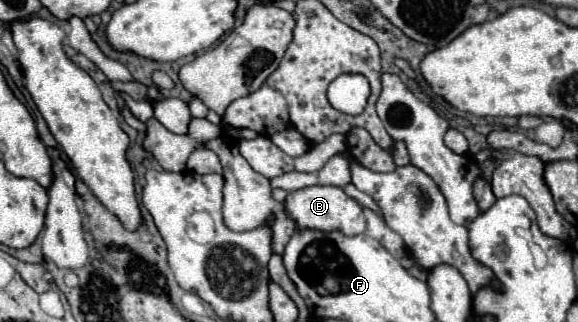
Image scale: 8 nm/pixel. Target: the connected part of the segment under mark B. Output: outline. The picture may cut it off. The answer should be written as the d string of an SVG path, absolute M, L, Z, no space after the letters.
M308 186L296 192L290 192L284 200L286 214L296 222L298 230L320 230L320 232L332 232L338 230L346 236L362 234L366 228L366 218L362 214L362 206L346 196L346 192L338 186Z

